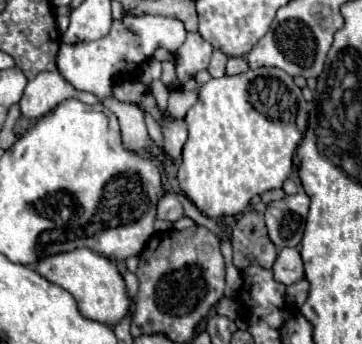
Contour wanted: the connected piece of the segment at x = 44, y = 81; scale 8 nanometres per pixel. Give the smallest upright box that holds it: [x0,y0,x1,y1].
[20,72,78,118]

